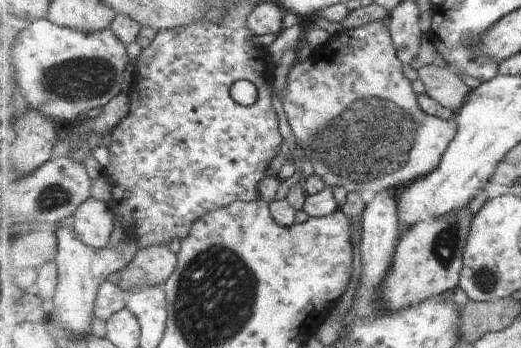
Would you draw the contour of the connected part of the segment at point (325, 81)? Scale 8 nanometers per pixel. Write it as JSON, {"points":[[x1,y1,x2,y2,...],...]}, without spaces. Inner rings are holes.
{"points":[[373,22,367,24,364,28,344,29,335,33,329,43,313,51,310,57,304,61,296,59,289,69,286,79,287,83,282,91,283,100,281,103,288,125,294,134,295,141,301,144,305,157,308,157,313,165,314,173,323,178,329,189,345,188,348,192,355,191,359,194,363,193,363,191,373,191,376,194,383,190,394,192,395,190,403,189,415,180,429,176,439,167,443,154,450,147,450,143,458,132,458,121,455,117,444,120,428,114,422,108,418,100,418,94,411,87,411,80,405,77,405,73,403,73,403,62,399,59,395,49,390,28,385,27,382,22]]}

